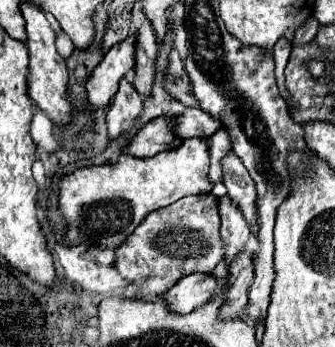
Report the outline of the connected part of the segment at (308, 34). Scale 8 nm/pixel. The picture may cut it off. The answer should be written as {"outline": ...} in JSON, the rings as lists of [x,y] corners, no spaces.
{"outline":[[[314,17],[308,19],[308,23],[296,31],[296,37],[294,37],[294,45],[302,45],[302,43],[310,43],[310,39],[314,39],[314,31],[318,31],[318,21]]]}

